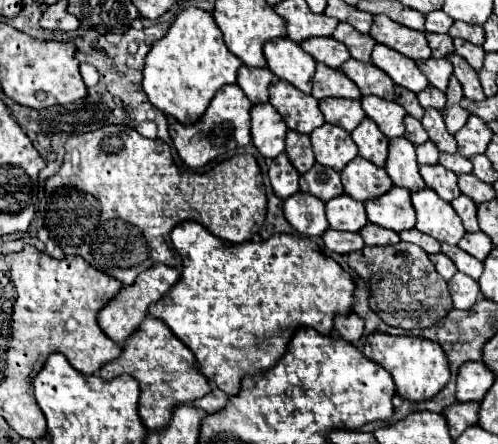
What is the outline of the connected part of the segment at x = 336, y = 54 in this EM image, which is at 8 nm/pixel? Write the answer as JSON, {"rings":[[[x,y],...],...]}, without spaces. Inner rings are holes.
{"rings":[[[309,38],[301,42],[301,48],[307,54],[311,54],[317,62],[327,64],[329,68],[335,68],[335,70],[351,58],[349,50],[335,38]]]}

